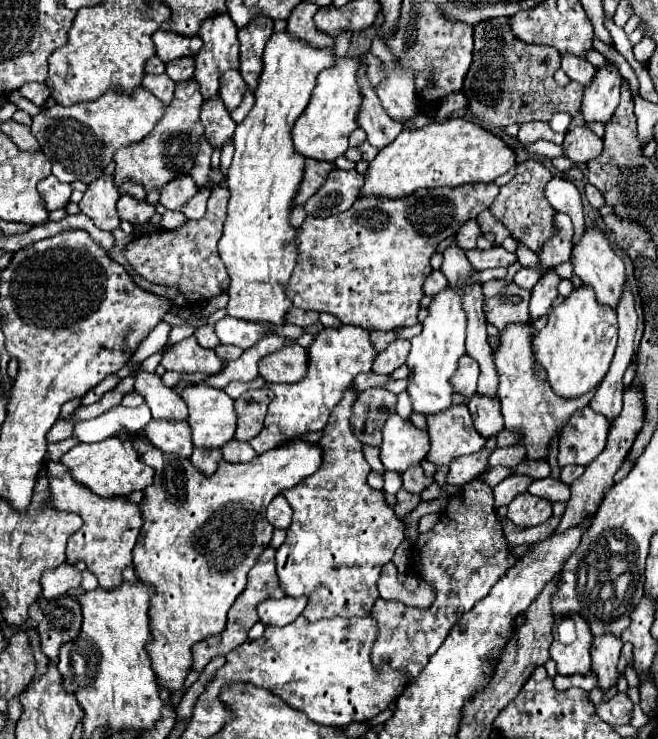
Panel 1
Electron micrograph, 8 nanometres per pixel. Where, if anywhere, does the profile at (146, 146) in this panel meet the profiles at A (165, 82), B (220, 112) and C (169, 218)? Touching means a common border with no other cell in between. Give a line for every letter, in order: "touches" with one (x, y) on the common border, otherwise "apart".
A: touches (173, 95)
B: touches (200, 119)
C: apart

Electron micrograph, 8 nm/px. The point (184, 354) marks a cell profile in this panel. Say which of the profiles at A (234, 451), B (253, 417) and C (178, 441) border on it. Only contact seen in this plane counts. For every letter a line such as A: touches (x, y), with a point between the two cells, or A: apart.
A: apart
B: apart
C: apart

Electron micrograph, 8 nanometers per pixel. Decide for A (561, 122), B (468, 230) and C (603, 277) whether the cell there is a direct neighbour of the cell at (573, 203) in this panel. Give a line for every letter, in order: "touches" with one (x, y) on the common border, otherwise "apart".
A: apart
B: apart
C: touches (580, 239)

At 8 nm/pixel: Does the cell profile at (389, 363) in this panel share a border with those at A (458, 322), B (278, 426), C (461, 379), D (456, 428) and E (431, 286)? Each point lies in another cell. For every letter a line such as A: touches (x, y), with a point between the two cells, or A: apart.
A: touches (407, 352)
B: touches (374, 361)
C: apart
D: apart
E: apart

